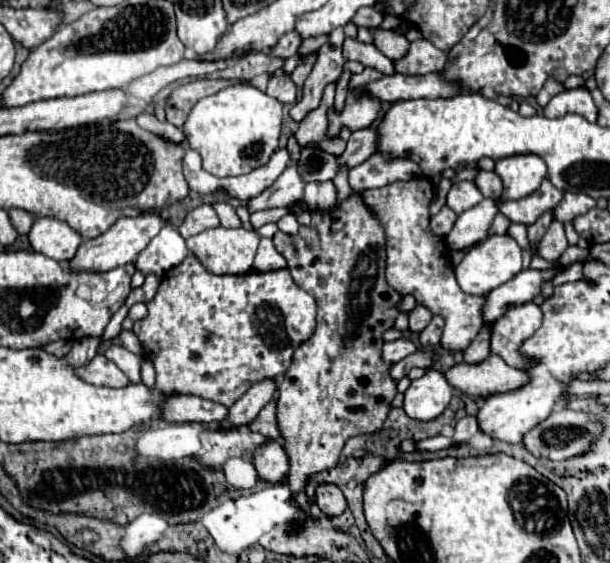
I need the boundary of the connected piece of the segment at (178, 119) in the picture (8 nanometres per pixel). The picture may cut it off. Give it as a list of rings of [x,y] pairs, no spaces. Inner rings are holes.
[[[198,79],[198,81],[190,81],[186,85],[180,85],[176,87],[168,101],[166,101],[166,121],[170,121],[172,125],[176,127],[182,127],[190,109],[194,107],[194,103],[206,95],[212,95],[228,85],[234,85],[234,83],[244,83],[244,81],[230,81],[230,79],[218,79],[218,81],[212,81],[212,79]]]

